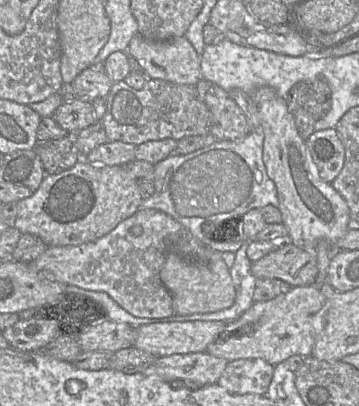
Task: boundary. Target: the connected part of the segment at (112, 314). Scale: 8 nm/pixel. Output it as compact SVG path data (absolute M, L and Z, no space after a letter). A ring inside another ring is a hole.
M67 285L66 294L78 298L82 295L85 298L91 299L91 304L95 304L100 307L102 319L104 319L103 316L106 314L108 319L117 323L126 323L133 328L138 328L144 324L164 322L163 318L145 319L133 316L105 292L86 290L77 286Z

